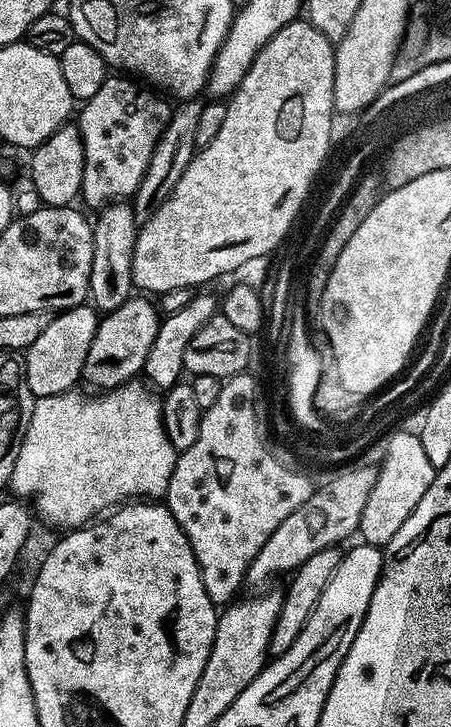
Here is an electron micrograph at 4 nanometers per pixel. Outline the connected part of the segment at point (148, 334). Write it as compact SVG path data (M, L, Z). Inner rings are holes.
M140 294L133 295L122 302L118 310L107 313L101 319L94 334L94 342L90 342L90 350L86 353L82 380L85 385L88 383L92 387L89 389L99 390L101 393L111 392L113 388L133 383L143 373L150 346L154 346L154 334L158 334L162 319L157 305L148 300L151 299Z

